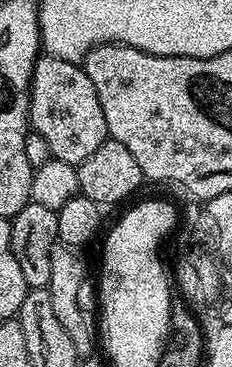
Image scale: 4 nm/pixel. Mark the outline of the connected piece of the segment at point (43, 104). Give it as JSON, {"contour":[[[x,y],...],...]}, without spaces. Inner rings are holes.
{"contour":[[[41,54],[34,65],[32,88],[28,94],[28,122],[50,145],[52,158],[79,165],[95,153],[110,136],[106,129],[106,116],[98,102],[98,92],[90,77],[86,77],[79,63],[62,61],[53,55]]]}

